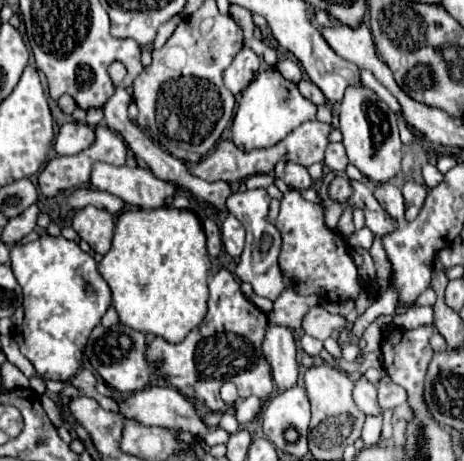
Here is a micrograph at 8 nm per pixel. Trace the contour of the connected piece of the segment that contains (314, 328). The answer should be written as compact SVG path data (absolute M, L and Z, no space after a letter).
M316 305L308 311L308 315L304 317L304 323L302 323L302 329L306 335L312 335L320 341L326 341L334 331L338 329L344 329L348 325L346 317L342 315L332 315L328 313L322 305Z

